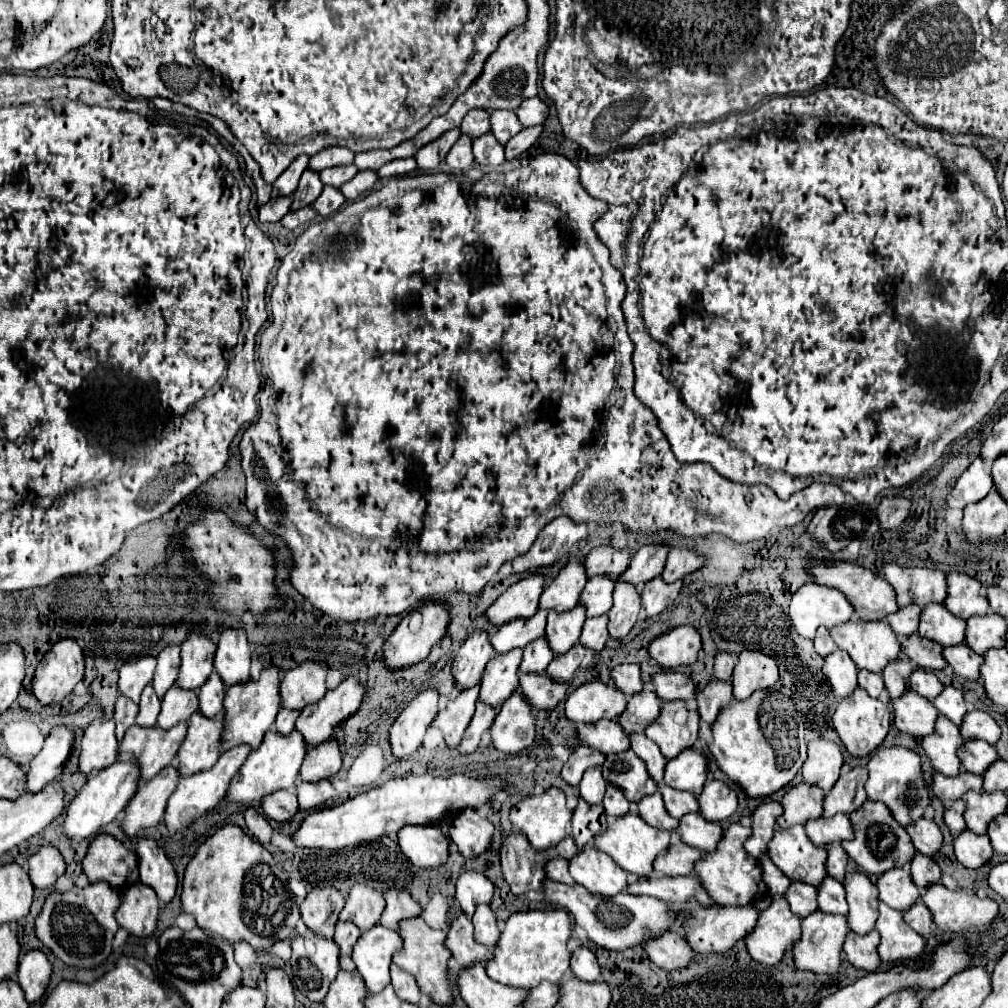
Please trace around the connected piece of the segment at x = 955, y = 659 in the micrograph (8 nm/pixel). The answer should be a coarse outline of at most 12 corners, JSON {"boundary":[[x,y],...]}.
{"boundary":[[965,643],[943,647],[955,675],[979,679],[983,657]]}

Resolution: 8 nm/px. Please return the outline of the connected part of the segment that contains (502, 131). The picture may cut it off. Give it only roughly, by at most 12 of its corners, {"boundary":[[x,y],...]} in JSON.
{"boundary":[[491,111],[491,133],[507,143],[521,131],[515,111]]}

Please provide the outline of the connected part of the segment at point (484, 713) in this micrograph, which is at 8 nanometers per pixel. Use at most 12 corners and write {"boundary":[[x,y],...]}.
{"boundary":[[477,701],[461,753],[473,753],[481,735],[493,725],[497,707]]}

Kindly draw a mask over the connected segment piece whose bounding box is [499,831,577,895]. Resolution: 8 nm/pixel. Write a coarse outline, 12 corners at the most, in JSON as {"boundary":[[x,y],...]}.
{"boundary":[[523,833],[501,845],[501,871],[515,895],[541,891],[543,863],[577,853],[573,837],[535,851]]}

